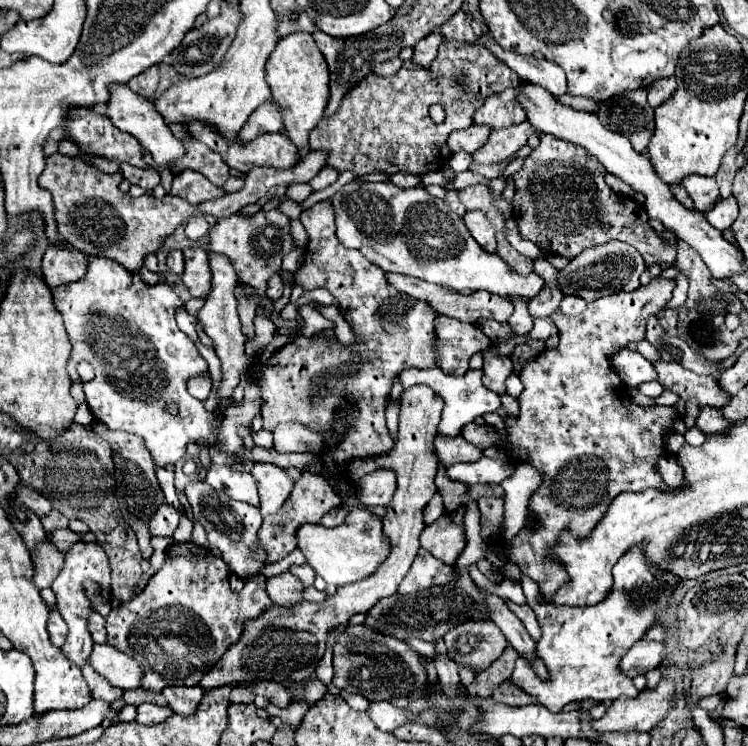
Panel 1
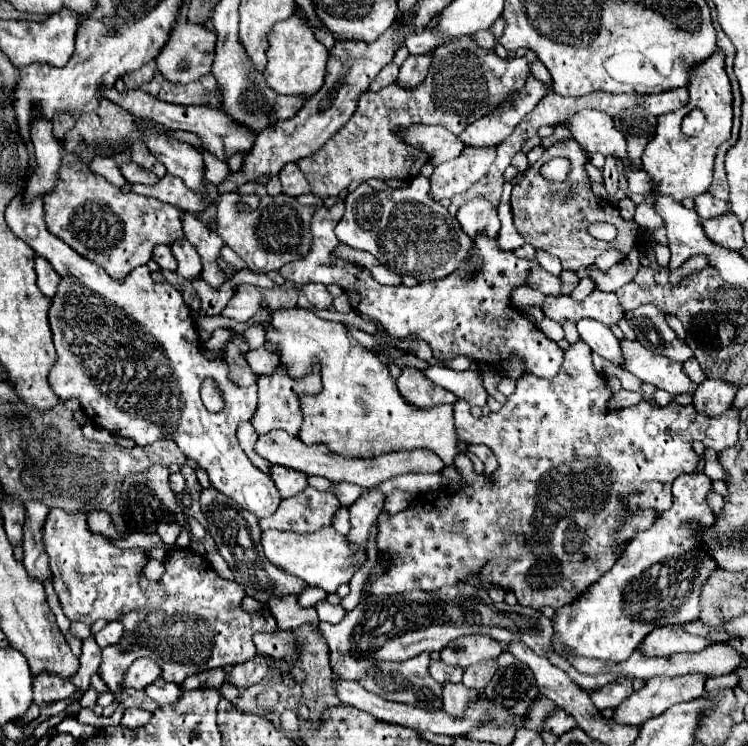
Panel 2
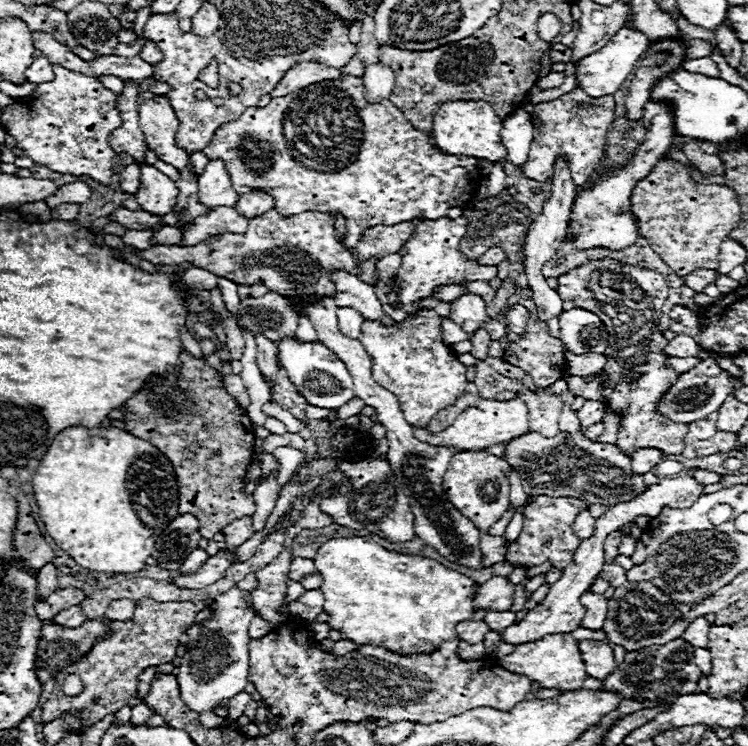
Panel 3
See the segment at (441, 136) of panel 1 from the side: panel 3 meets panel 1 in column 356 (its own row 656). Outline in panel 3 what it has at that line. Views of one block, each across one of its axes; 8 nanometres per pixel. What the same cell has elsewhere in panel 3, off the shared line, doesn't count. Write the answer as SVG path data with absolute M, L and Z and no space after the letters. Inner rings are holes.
M150 598L138 600L130 622L110 622L110 634L98 638L98 642L94 642L90 648L90 654L56 674L56 688L42 706L42 724L52 722L52 718L62 714L74 714L80 718L84 728L90 728L106 714L118 712L124 706L124 700L138 694L138 676L142 670L172 662L176 658L180 636L194 624L196 614L206 606L206 602L156 602ZM68 674L78 674L82 678L84 690L80 696L62 694L62 682ZM94 698L104 702L92 702Z

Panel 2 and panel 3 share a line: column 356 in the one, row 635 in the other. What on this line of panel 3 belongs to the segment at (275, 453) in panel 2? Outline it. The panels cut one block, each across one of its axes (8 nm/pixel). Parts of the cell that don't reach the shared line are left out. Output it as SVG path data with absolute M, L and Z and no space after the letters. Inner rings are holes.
M466 620L466 622L460 622L456 626L456 632L458 632L458 640L470 642L470 644L478 644L478 642L484 642L484 636L490 632L490 628L482 620L480 622Z

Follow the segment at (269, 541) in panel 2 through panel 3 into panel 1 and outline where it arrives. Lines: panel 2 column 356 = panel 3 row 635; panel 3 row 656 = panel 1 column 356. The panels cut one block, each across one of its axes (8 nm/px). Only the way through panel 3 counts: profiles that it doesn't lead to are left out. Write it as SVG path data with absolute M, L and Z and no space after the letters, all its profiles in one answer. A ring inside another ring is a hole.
M360 502L346 508L344 524L336 528L324 528L322 524L304 524L298 528L300 548L306 554L308 564L326 584L344 586L368 578L390 554L390 540L382 532L382 518Z

